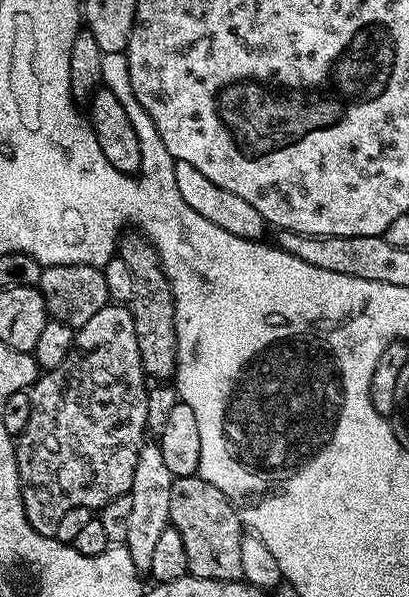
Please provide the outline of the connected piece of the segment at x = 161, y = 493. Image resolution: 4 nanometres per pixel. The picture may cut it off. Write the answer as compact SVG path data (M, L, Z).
M144 444L139 453L137 467L133 471L131 498L133 507L129 511L129 528L125 531L123 544L133 559L133 567L137 567L140 575L150 574L153 567L153 554L160 535L171 524L169 519L169 491L171 490L172 475L169 467L165 467L165 459L161 459L158 444Z

